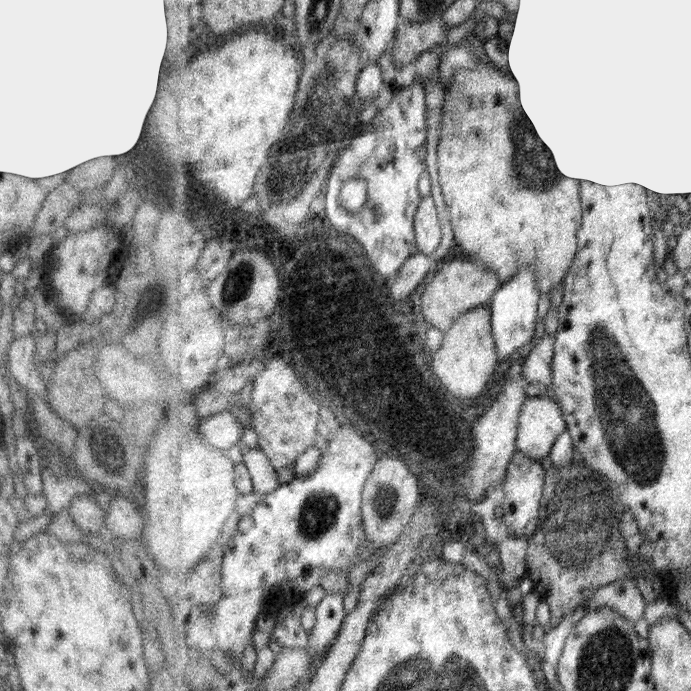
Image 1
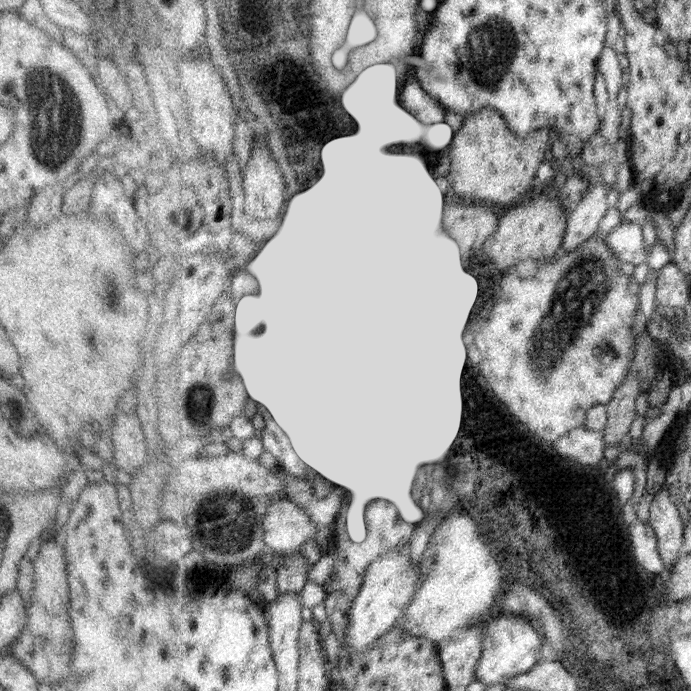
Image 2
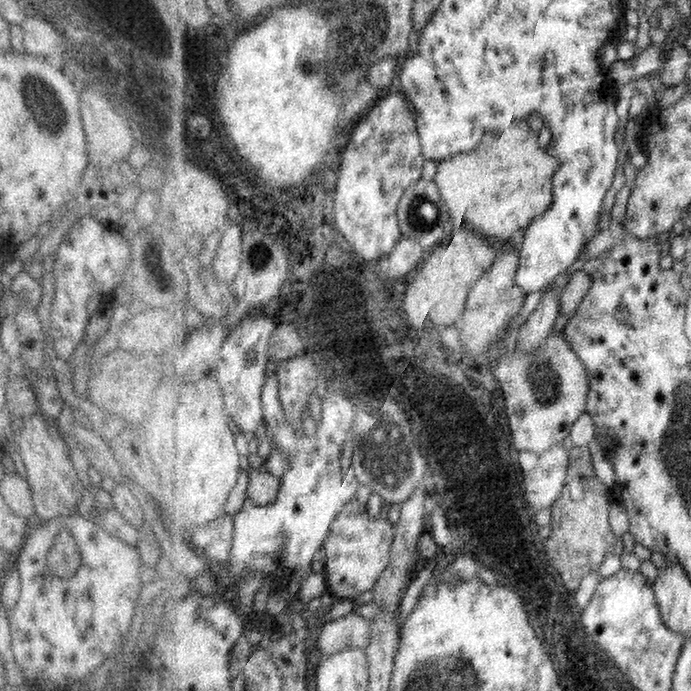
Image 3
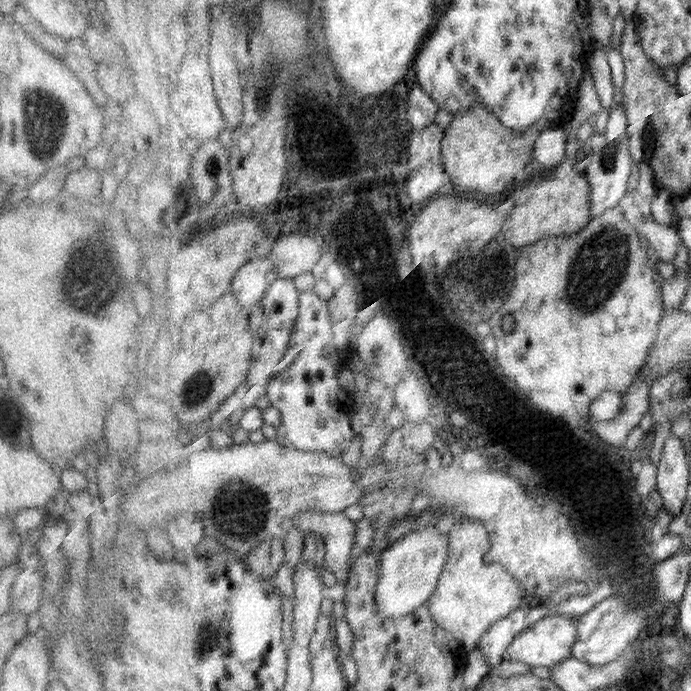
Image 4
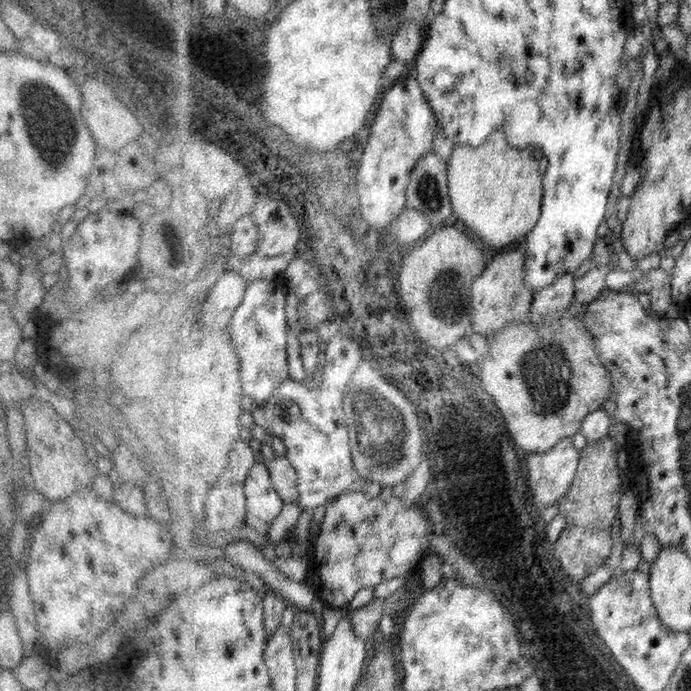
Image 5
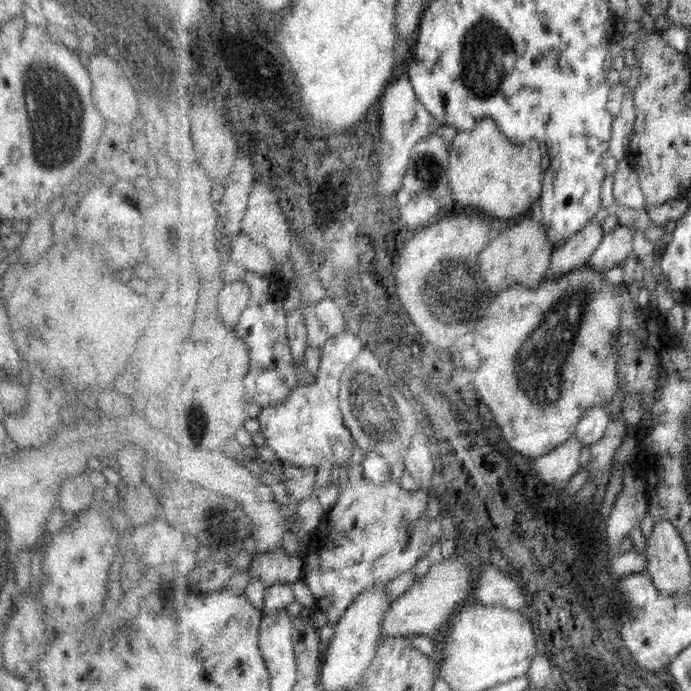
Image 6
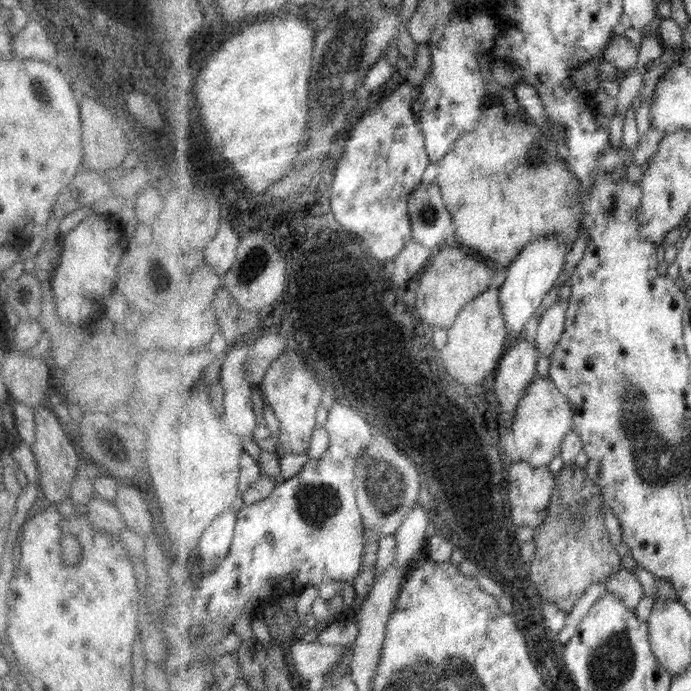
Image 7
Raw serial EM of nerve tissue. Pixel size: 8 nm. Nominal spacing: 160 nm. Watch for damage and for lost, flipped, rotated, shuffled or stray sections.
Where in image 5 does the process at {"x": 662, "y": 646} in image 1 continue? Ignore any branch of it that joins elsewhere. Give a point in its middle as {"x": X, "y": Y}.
{"x": 682, "y": 602}

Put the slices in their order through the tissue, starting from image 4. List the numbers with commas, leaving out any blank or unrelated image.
4, 2, 6, 5, 3, 7, 1

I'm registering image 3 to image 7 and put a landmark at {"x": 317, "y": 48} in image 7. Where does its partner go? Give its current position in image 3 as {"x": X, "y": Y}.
{"x": 313, "y": 58}

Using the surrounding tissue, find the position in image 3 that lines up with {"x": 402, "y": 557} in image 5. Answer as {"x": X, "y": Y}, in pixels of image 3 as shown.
{"x": 415, "y": 555}

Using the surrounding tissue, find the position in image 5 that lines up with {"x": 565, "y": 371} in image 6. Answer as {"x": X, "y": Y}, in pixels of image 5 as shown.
{"x": 571, "y": 371}

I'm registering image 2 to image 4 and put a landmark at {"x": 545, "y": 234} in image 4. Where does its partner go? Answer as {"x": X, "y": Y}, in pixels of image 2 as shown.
{"x": 535, "y": 241}

